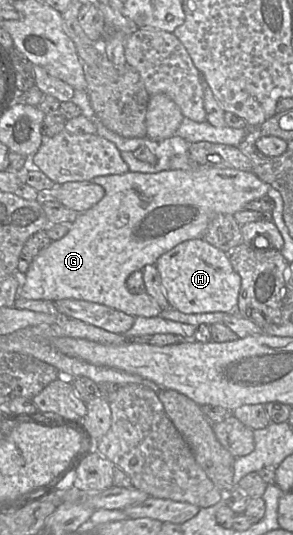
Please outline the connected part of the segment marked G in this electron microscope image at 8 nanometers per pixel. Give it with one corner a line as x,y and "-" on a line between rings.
194,166
193,168
187,170
165,170
157,173
138,173
128,171
121,175
99,176
89,182
93,182
102,186
105,190
104,197
90,209
79,213
77,219
69,226
67,234
59,240
52,241
48,247
43,249
35,257
35,259
30,264
29,269
21,278
21,286
18,292
18,297
29,300
48,300
53,302
62,299
85,300
105,305
133,317
156,317
162,311
158,303
146,292
131,293
126,286
126,280
128,276
135,271
142,270
146,265
155,265
157,259
162,254
168,252
176,245
187,240
202,238
202,235
206,231
211,219
215,215
234,215
236,212
244,210
248,202
266,196
269,188
271,187
268,183
265,183
259,179
253,172
240,171
231,168
214,168
202,166

